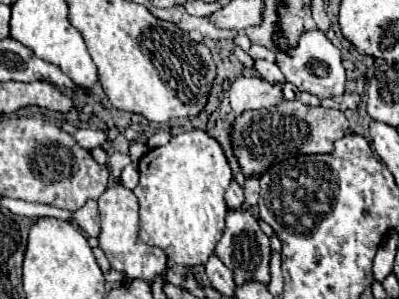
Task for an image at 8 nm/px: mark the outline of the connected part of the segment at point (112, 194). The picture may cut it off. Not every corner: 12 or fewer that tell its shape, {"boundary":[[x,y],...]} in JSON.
{"boundary":[[122,185],[98,199],[100,249],[112,269],[152,283],[166,253],[138,237],[138,199]]}

